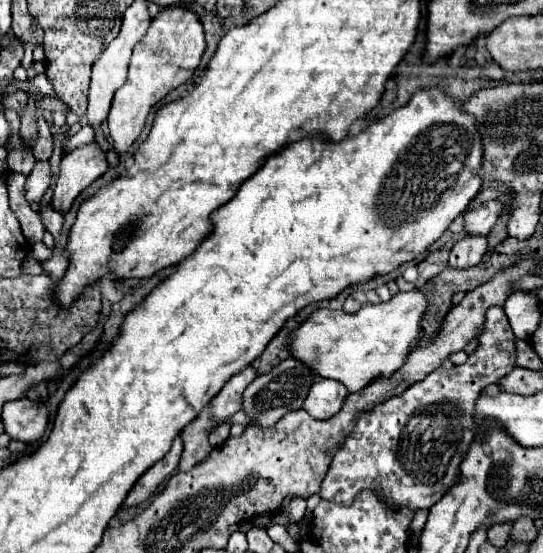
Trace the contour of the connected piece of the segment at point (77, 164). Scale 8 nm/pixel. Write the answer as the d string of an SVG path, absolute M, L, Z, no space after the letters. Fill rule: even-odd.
M82 145L66 153L60 161L60 175L52 195L52 207L60 213L68 213L72 201L92 181L96 181L108 169L106 153L96 145Z

